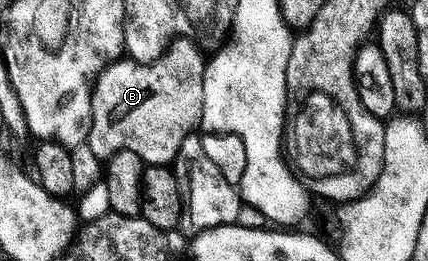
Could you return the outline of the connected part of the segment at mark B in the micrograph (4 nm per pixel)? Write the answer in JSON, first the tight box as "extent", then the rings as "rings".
{"extent":[87,38,206,166],"rings":[[[174,38],[170,42],[159,57],[153,62],[134,62],[132,60],[118,60],[109,63],[104,71],[97,75],[97,81],[93,83],[93,99],[91,100],[91,132],[87,139],[87,147],[100,160],[108,160],[115,152],[126,150],[127,152],[135,152],[135,156],[139,156],[142,162],[151,166],[163,166],[172,163],[173,157],[179,152],[179,144],[183,144],[183,140],[187,135],[194,133],[201,125],[201,113],[203,112],[203,76],[205,75],[206,55],[201,55],[201,50],[196,41],[188,38]]]}

